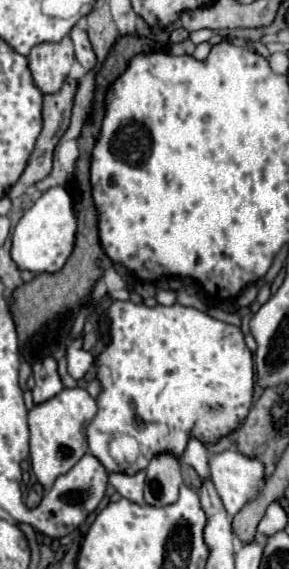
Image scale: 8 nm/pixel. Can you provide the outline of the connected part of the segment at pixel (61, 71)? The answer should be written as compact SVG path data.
M70 37L60 43L40 43L32 47L28 55L28 67L32 71L34 85L42 95L56 93L64 85L74 63L74 45Z

